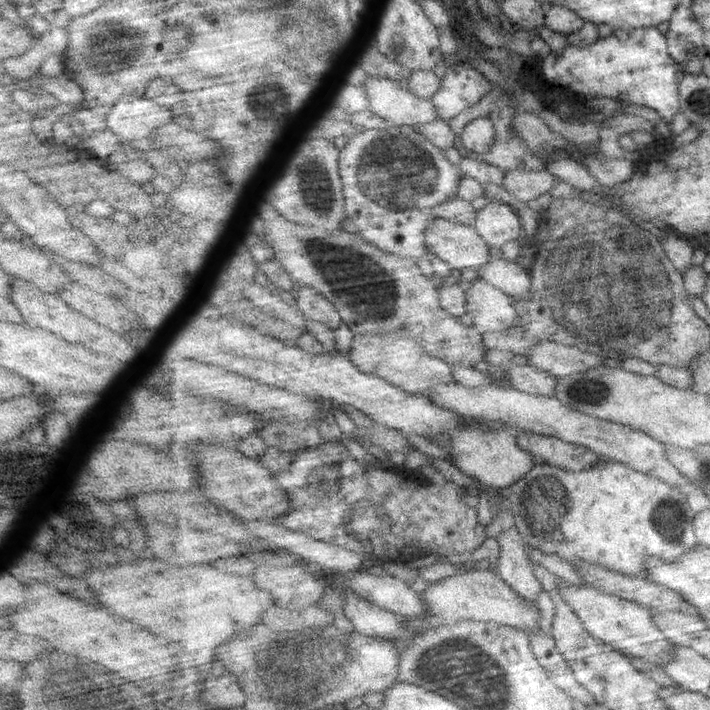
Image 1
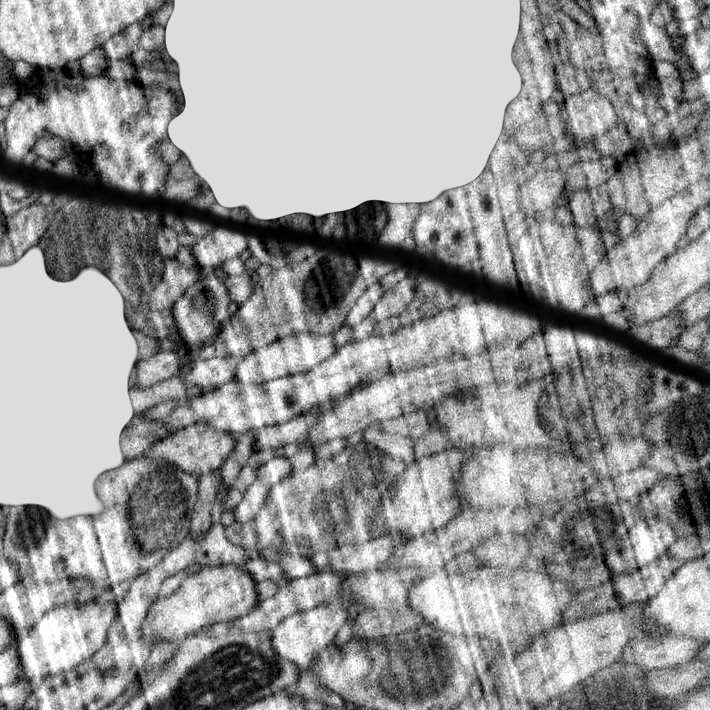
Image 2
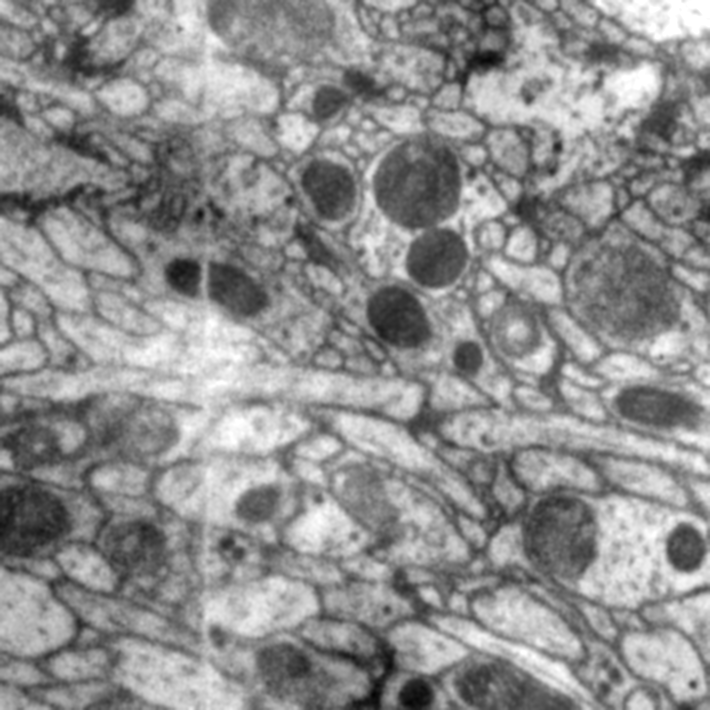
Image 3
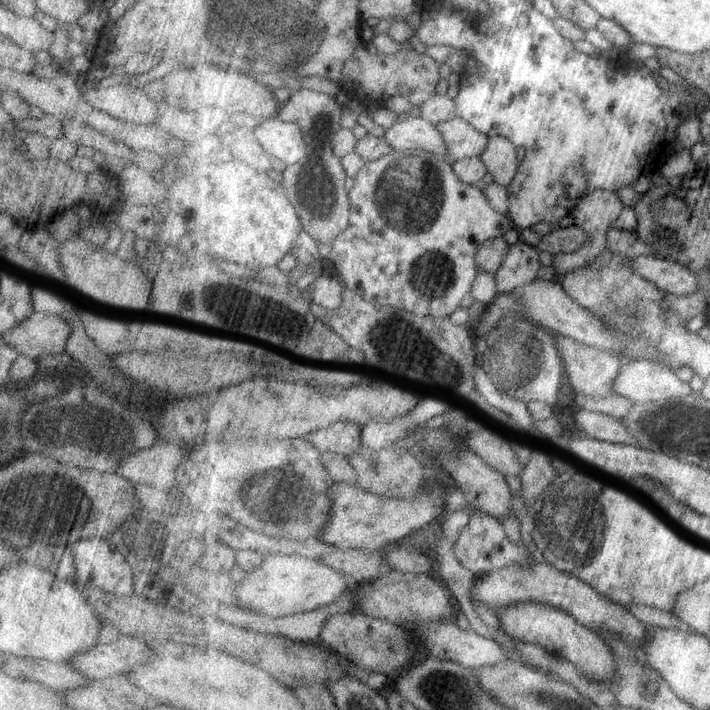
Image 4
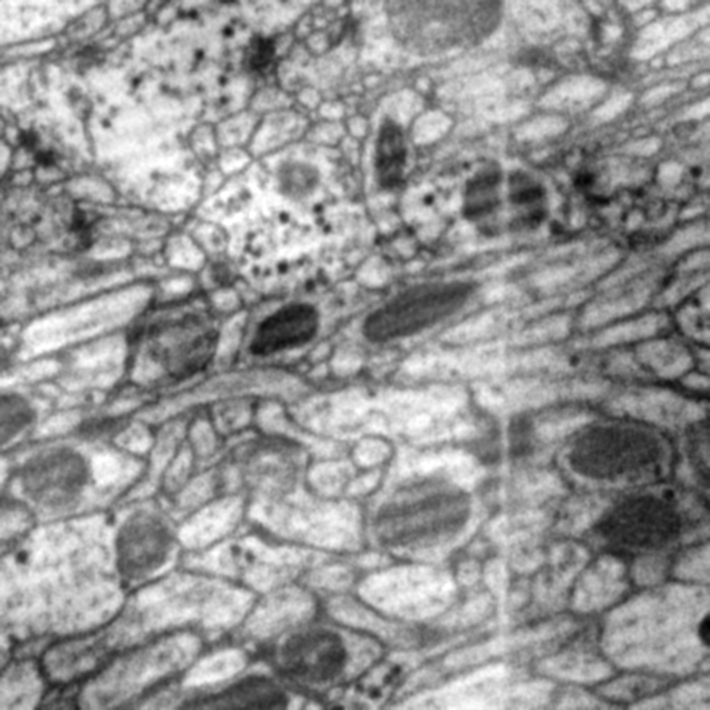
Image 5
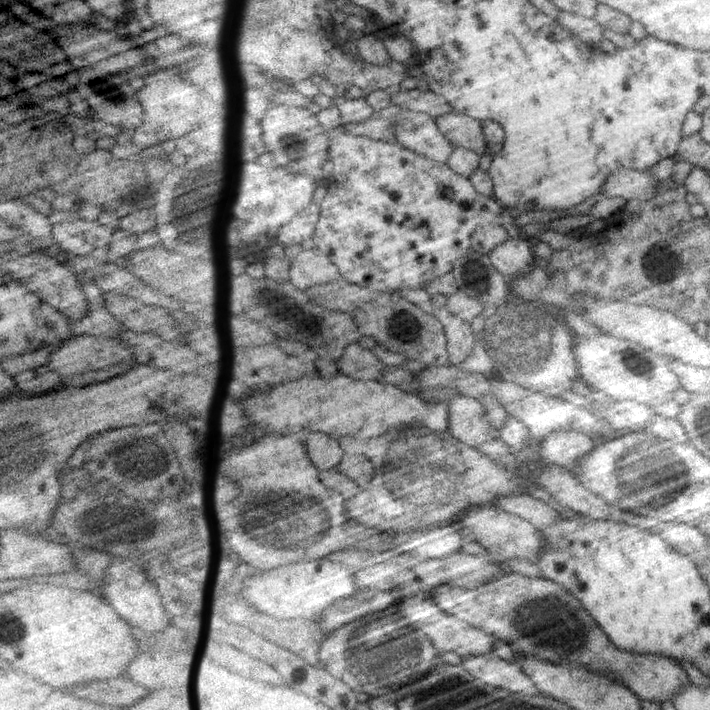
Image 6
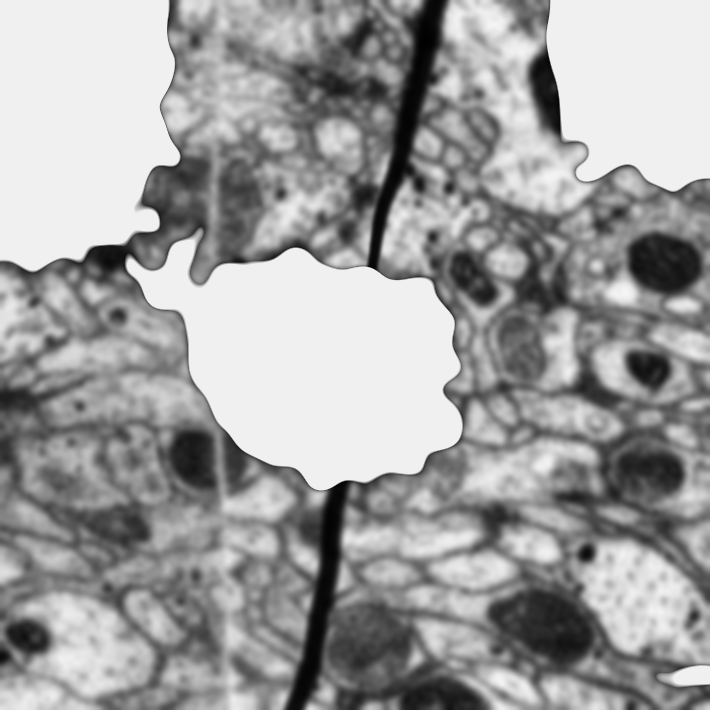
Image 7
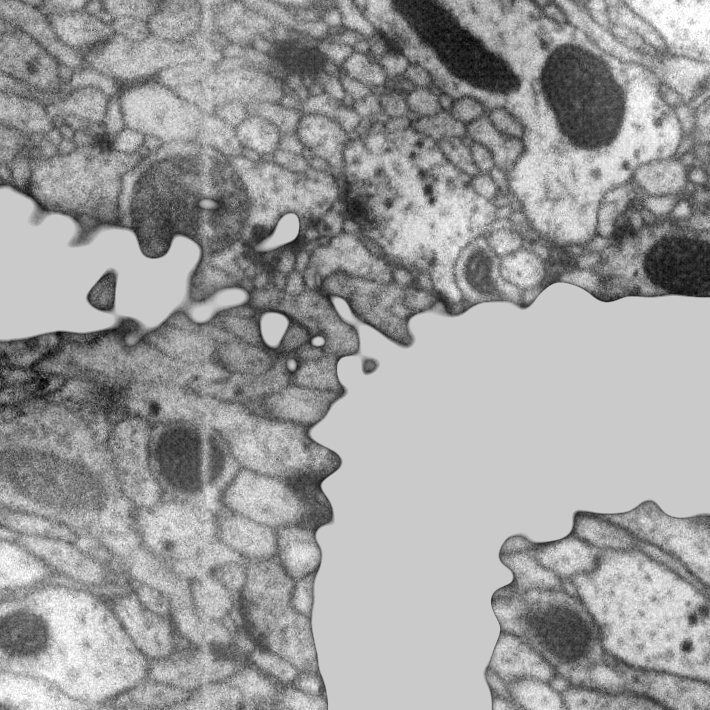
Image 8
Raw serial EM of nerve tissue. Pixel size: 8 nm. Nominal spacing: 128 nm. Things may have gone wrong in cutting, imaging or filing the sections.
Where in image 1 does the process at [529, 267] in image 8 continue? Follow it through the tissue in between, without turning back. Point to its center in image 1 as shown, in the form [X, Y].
[498, 224]

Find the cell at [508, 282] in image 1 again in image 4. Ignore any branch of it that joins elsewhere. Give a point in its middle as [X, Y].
[594, 373]

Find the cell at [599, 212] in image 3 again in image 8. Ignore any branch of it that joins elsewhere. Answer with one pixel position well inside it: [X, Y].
[665, 177]

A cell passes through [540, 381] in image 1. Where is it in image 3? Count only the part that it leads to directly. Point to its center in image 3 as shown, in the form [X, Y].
[586, 403]

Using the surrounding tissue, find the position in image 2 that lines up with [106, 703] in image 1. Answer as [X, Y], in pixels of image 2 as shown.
[590, 706]

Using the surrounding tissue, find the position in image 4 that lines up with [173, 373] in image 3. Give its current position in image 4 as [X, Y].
[181, 355]

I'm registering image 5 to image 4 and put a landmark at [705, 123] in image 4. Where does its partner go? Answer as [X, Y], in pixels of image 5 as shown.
[1, 115]

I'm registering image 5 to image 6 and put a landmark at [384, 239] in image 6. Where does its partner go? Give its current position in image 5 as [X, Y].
[308, 240]

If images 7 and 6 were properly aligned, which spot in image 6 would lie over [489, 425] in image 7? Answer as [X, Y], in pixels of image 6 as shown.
[490, 427]

